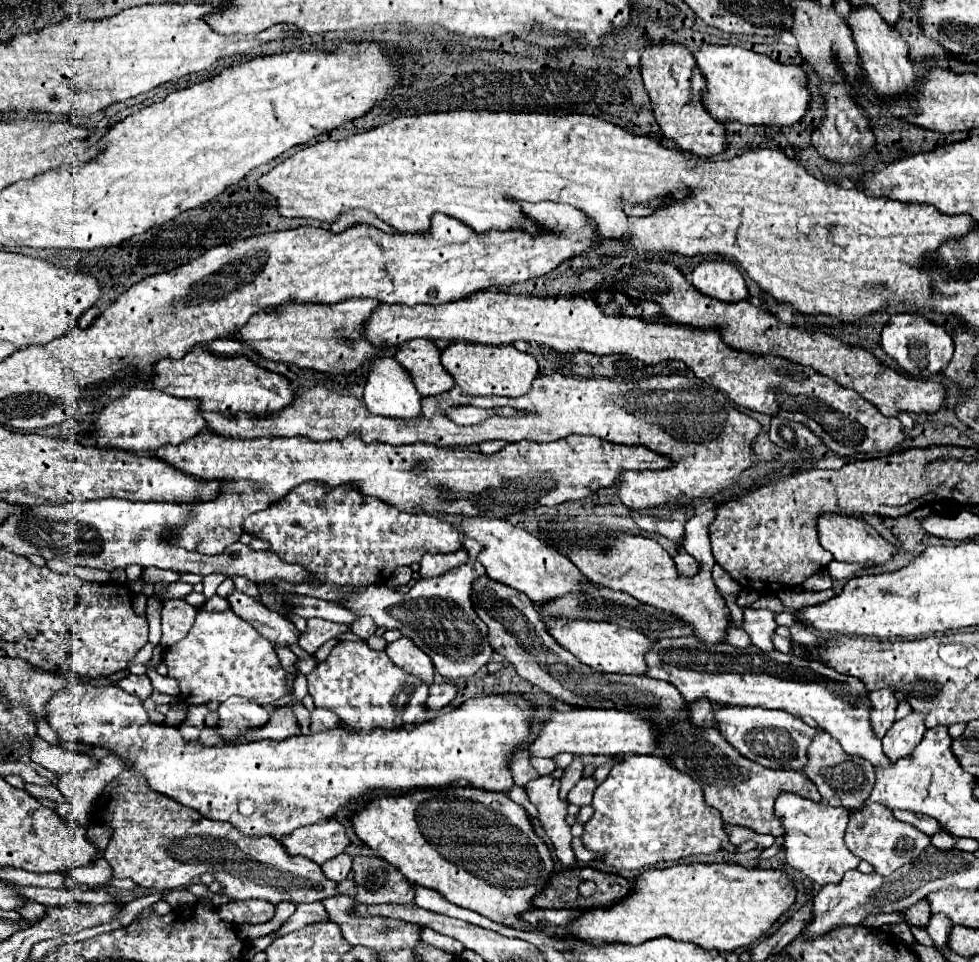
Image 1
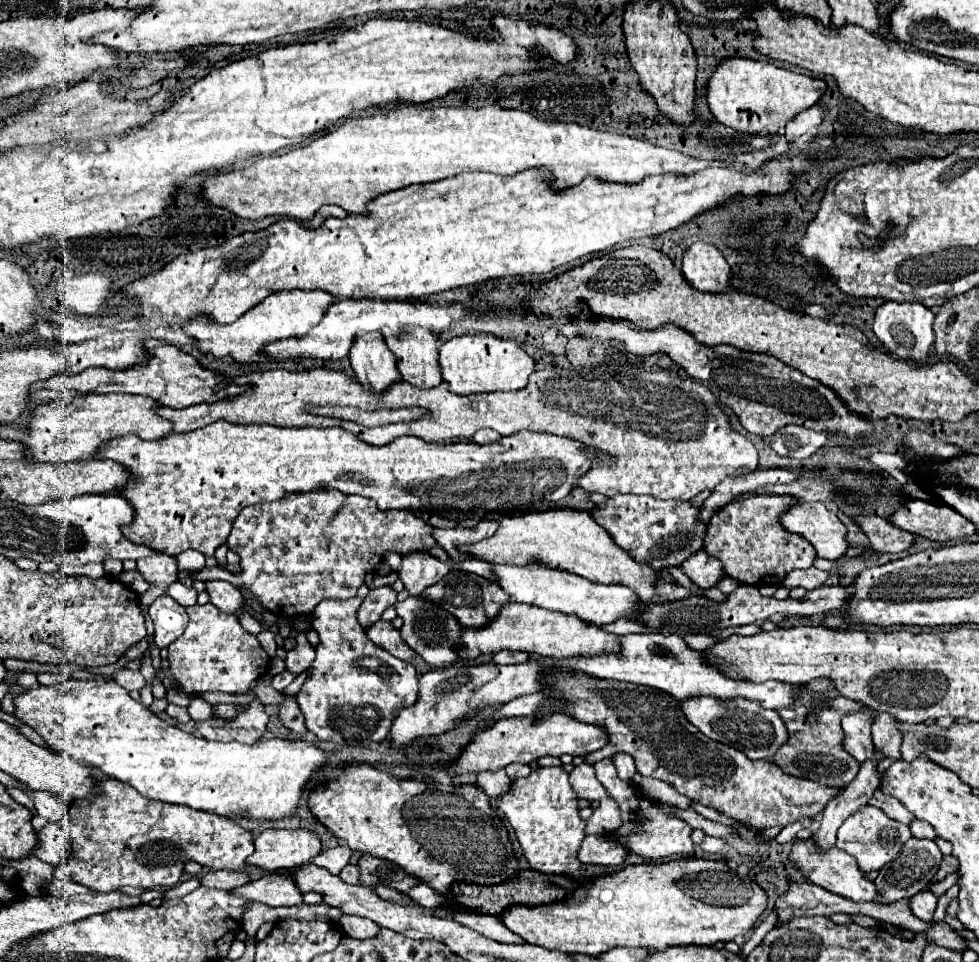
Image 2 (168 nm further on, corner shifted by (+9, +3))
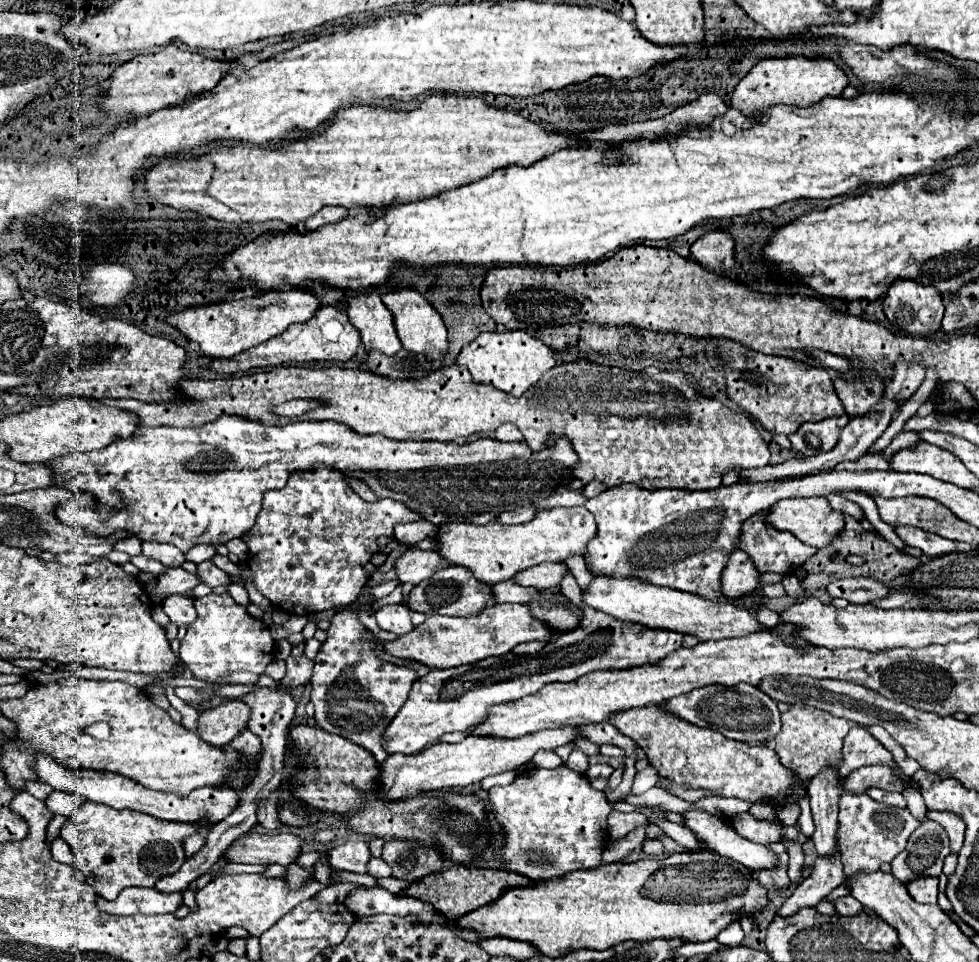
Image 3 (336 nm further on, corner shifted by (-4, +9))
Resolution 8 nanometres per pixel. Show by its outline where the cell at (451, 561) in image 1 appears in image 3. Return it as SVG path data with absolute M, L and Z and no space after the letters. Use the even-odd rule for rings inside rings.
M408 548L406 554L402 554L396 560L396 574L400 582L420 584L422 580L428 580L432 574L436 574L440 568L448 568L448 566L450 566L448 560L444 560L438 552Z

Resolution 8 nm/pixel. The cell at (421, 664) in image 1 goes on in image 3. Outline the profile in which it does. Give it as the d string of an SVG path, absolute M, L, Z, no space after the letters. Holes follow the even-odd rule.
M404 604L382 606L376 612L376 622L382 630L394 632L394 634L400 634L400 636L412 632L412 628L414 628L414 624L410 620L410 610Z

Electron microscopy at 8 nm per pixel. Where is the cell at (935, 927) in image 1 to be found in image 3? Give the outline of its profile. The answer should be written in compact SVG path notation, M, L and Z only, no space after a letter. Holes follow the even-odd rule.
M916 878L906 884L906 888L920 904L936 904L938 900L938 878Z

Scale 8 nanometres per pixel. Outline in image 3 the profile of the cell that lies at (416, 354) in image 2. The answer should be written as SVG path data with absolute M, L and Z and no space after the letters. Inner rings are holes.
M398 290L382 296L382 302L392 313L394 325L402 346L412 354L424 354L428 360L442 360L448 350L448 332L440 314L416 292L416 290Z

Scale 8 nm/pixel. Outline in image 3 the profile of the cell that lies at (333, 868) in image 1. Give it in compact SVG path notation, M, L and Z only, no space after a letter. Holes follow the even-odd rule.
M364 840L344 842L328 852L328 862L338 870L348 870L348 872L364 874L368 860L370 860L370 850Z

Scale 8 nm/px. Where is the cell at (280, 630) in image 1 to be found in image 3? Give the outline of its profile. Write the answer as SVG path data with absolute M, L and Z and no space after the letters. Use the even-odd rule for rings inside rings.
M200 562L196 574L198 574L200 580L202 580L204 584L208 584L210 588L218 588L218 586L228 588L228 586L232 584L232 580L228 578L228 574L222 572L220 568L216 568L212 562Z

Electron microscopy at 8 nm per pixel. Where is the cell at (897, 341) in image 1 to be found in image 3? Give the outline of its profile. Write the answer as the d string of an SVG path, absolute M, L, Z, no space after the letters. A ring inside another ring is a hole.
M896 280L884 298L884 314L898 334L926 338L940 330L942 316L944 316L944 304L936 288L922 286L916 280Z

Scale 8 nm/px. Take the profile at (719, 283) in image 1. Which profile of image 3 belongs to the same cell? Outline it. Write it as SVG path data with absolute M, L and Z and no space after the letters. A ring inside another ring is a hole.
M716 230L716 232L708 232L704 236L700 236L692 248L692 258L708 268L708 270L714 270L714 272L724 272L724 270L730 270L736 260L734 260L734 240L728 232L722 232L722 230Z

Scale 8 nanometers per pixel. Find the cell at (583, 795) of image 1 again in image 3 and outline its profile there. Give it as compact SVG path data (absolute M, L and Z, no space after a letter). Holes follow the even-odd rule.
M594 764L594 766L590 766L590 768L586 770L586 776L588 776L590 780L608 780L612 772L614 772L614 768L608 766L608 764Z

